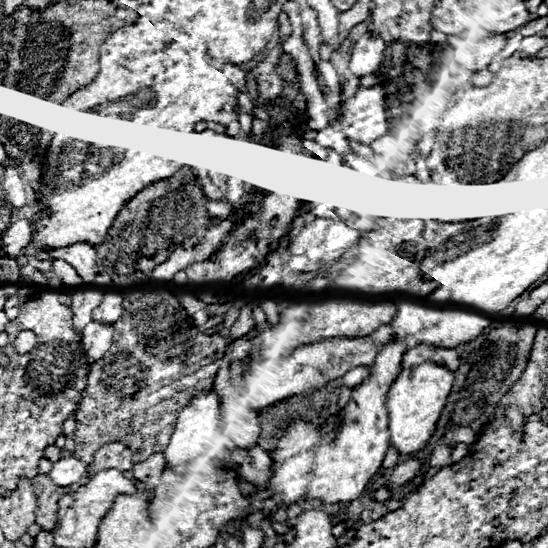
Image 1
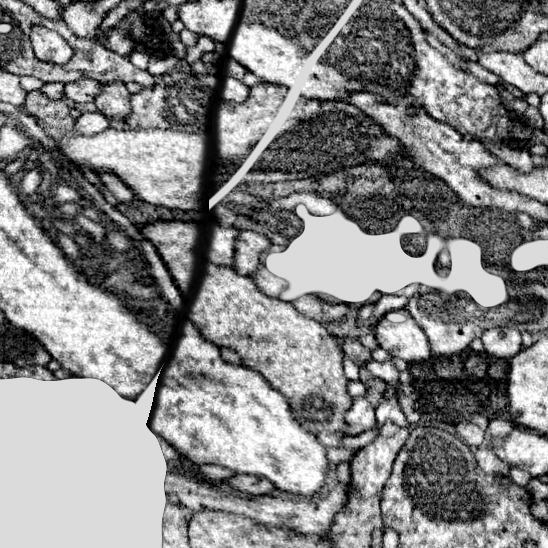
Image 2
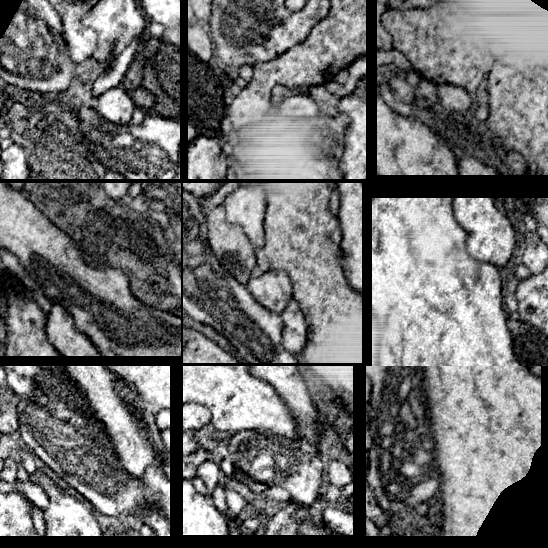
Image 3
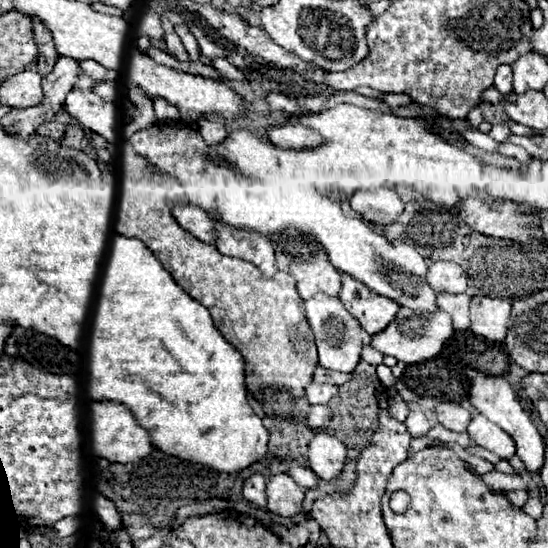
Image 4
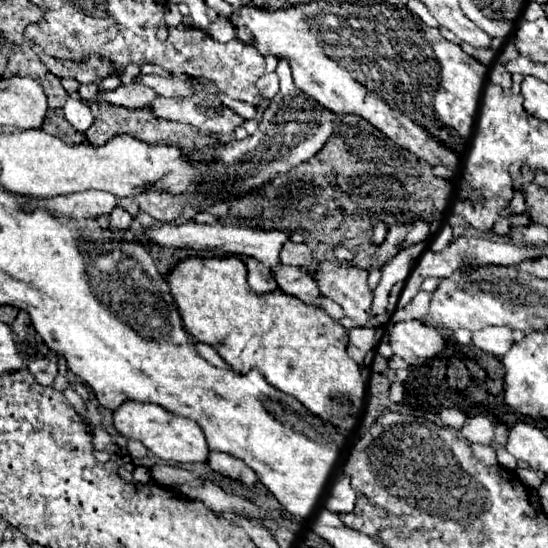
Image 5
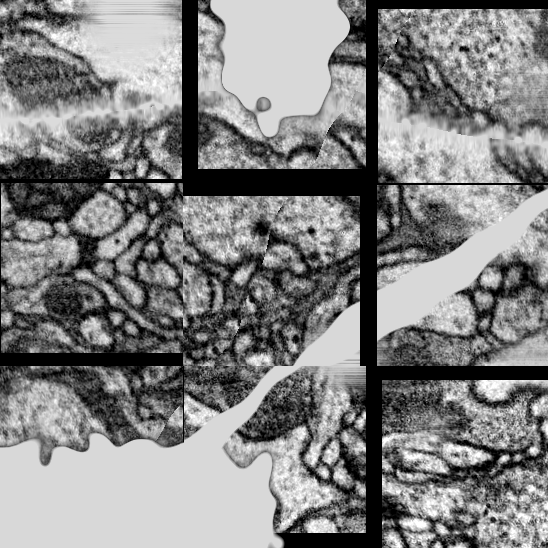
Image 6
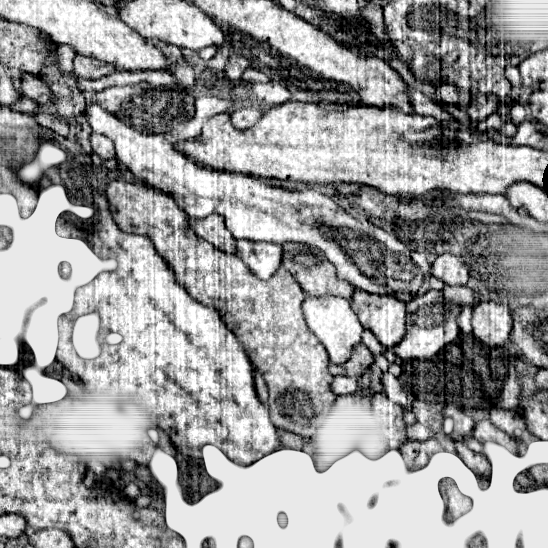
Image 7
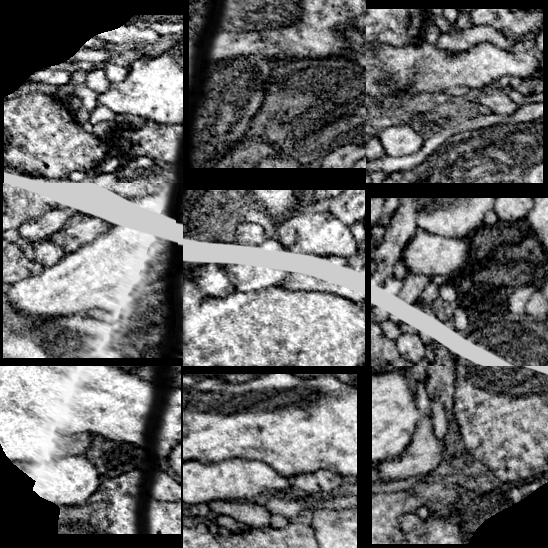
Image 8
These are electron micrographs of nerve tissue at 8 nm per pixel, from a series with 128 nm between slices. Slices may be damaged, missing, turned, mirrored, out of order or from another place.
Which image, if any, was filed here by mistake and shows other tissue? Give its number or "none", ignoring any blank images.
none

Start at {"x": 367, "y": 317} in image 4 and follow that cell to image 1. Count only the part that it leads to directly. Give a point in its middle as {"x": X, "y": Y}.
{"x": 365, "y": 118}

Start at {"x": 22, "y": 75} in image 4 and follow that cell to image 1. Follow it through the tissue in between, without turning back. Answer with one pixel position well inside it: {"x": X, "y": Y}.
{"x": 98, "y": 337}

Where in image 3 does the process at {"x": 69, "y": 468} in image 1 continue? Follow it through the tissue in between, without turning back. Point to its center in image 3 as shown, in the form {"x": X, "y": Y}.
{"x": 339, "y": 474}

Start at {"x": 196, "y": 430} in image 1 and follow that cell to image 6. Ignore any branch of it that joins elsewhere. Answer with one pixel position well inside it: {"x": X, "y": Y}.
{"x": 452, "y": 313}

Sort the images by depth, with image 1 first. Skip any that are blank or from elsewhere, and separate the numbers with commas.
1, 6, 5, 8, 2, 3, 7, 4

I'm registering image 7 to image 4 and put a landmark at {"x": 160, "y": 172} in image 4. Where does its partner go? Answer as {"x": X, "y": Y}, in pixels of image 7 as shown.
{"x": 187, "y": 172}

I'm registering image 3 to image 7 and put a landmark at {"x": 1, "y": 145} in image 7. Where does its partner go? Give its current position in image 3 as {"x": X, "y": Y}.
{"x": 430, "y": 515}

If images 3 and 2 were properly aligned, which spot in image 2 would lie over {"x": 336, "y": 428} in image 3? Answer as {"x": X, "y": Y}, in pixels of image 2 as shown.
{"x": 129, "y": 169}

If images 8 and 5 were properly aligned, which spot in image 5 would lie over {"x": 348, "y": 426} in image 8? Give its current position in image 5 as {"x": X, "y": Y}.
{"x": 298, "y": 450}

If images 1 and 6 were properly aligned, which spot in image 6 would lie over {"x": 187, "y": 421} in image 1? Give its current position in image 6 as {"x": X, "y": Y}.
{"x": 477, "y": 330}

